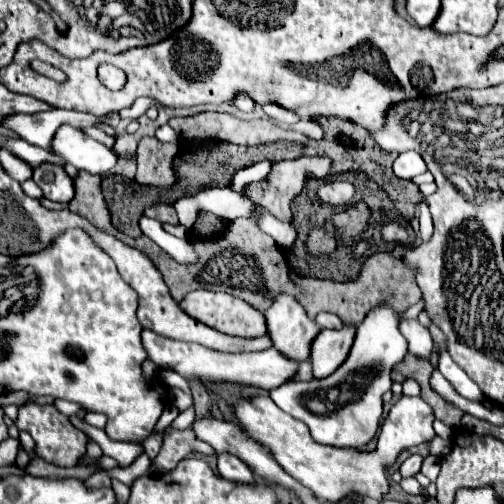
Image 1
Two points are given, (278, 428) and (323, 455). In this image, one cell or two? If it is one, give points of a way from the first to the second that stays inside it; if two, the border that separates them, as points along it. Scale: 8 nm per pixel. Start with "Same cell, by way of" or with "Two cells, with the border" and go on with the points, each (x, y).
Same cell, by way of (292, 432)

